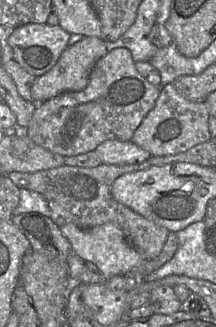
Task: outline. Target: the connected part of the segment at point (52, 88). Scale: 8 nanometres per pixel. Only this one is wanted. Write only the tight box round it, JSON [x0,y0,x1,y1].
[31,37,107,103]

